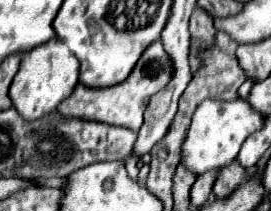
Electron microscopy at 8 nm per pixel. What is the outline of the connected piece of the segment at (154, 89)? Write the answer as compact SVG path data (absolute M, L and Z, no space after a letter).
M157 40L145 50L145 56L141 56L141 60L137 62L137 68L133 68L127 80L123 80L121 84L115 84L113 88L85 88L83 84L77 84L73 94L67 100L63 100L61 106L57 106L57 112L65 118L105 122L111 126L123 126L137 132L143 124L143 112L151 96L157 94L161 88L165 88L171 72L173 72L171 60L163 50L163 44Z

